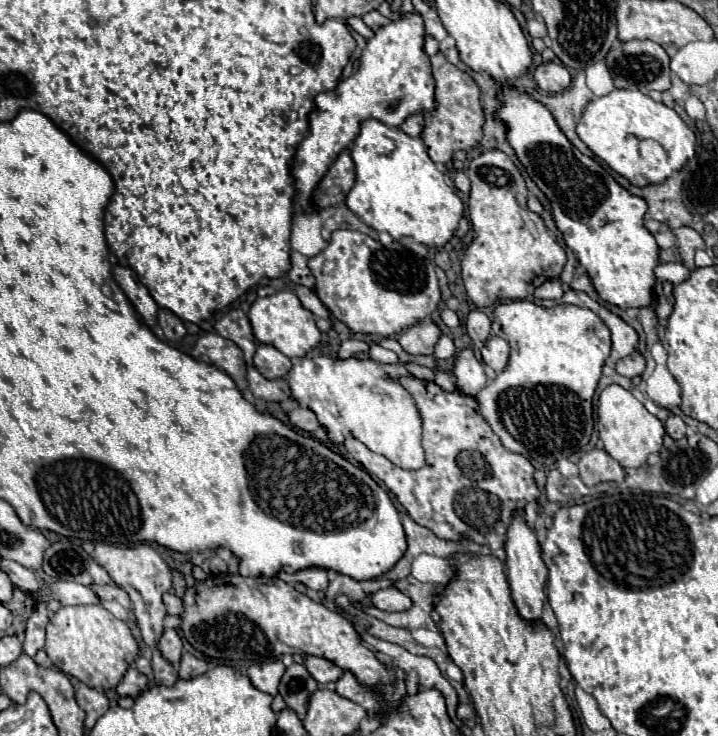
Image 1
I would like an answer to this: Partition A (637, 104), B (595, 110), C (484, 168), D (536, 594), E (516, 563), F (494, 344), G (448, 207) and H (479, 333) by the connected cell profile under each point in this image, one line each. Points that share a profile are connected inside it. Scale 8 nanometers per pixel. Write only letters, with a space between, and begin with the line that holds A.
A B
C
D E
F
G
H

